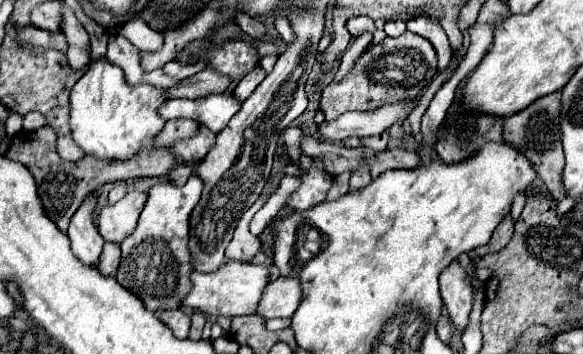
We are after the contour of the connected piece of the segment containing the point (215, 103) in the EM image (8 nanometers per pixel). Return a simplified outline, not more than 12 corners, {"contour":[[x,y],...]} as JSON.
{"contour":[[234,95],[168,99],[164,119],[188,117],[220,133],[236,115]]}

